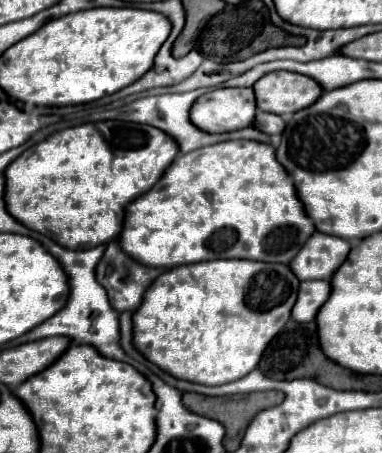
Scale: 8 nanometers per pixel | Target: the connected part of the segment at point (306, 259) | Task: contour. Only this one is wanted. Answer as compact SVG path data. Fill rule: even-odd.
M315 232L289 266L299 280L331 280L349 250L347 240Z

